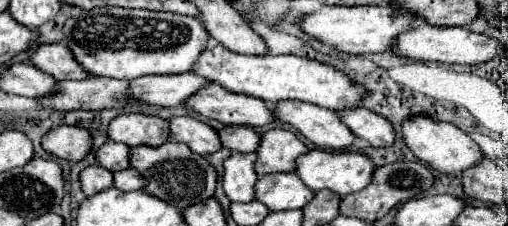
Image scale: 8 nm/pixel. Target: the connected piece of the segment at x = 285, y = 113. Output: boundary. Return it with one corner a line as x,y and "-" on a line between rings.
280,101
274,105
274,113
278,119
296,127
308,141
322,149
344,151
356,141
356,135
340,121
340,117
336,117
336,113
318,105

